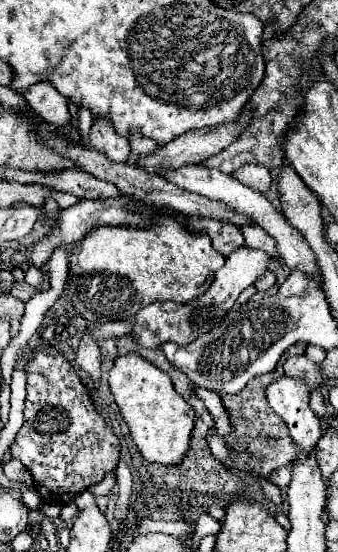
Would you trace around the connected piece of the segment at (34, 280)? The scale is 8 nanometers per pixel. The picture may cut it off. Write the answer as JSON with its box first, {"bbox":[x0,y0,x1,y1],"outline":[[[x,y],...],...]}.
{"bbox":[26,264,44,286],"outline":[[[32,264],[26,268],[26,282],[32,286],[42,286],[44,284],[44,272],[40,268],[34,268]]]}

